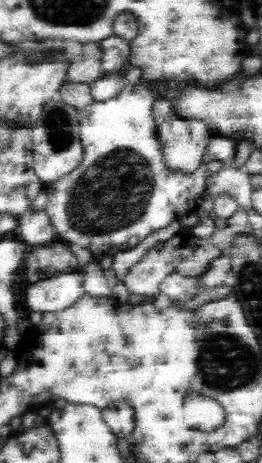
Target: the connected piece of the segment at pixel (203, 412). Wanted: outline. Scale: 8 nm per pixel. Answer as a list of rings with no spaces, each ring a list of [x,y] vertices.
[[[188,396],[183,403],[184,423],[199,431],[210,431],[220,427],[224,412],[216,400],[202,396]]]

